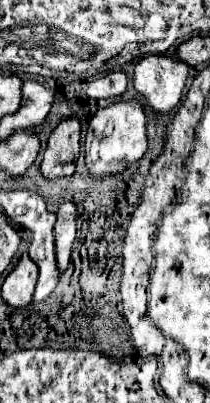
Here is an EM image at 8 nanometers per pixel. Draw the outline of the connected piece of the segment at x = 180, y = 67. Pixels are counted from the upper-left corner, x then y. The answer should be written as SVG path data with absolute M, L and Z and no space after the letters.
M171 54L171 56L145 56L135 66L135 88L141 94L145 94L147 102L151 104L151 108L155 108L155 112L171 112L181 100L187 76L189 76L189 64L179 60L175 54Z

